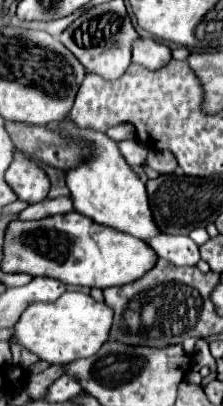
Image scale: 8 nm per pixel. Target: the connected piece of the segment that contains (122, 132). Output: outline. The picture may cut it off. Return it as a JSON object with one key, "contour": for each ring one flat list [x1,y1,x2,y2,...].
{"contour":[[119,124,119,126,109,128,107,136,115,142,121,142,121,140,127,140,127,138,135,138,135,128,133,128,133,124]]}

